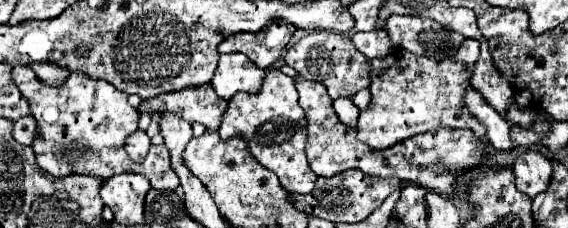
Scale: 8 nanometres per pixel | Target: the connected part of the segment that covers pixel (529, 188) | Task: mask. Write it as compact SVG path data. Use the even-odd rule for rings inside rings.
M520 152L514 162L514 176L518 190L534 198L548 188L552 180L552 164L540 152Z

